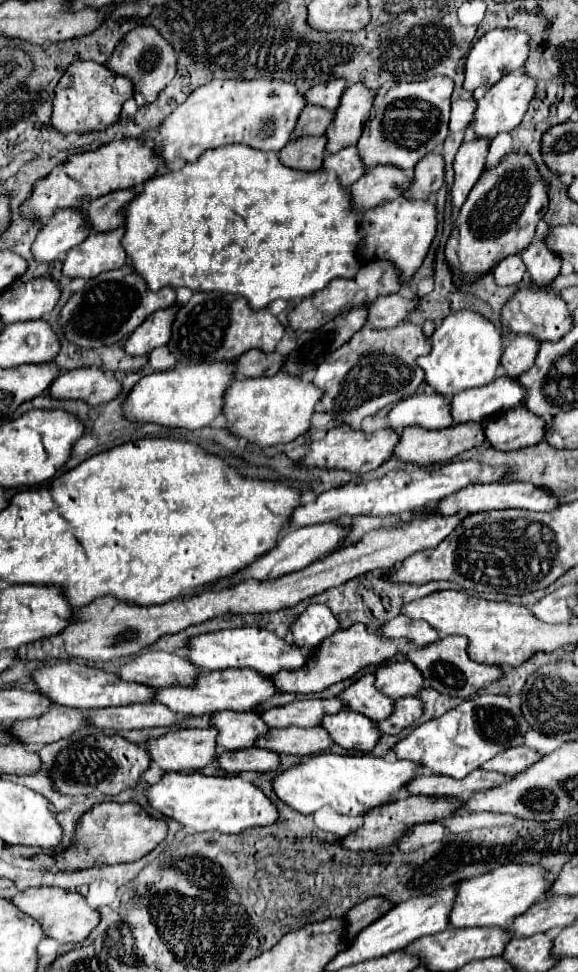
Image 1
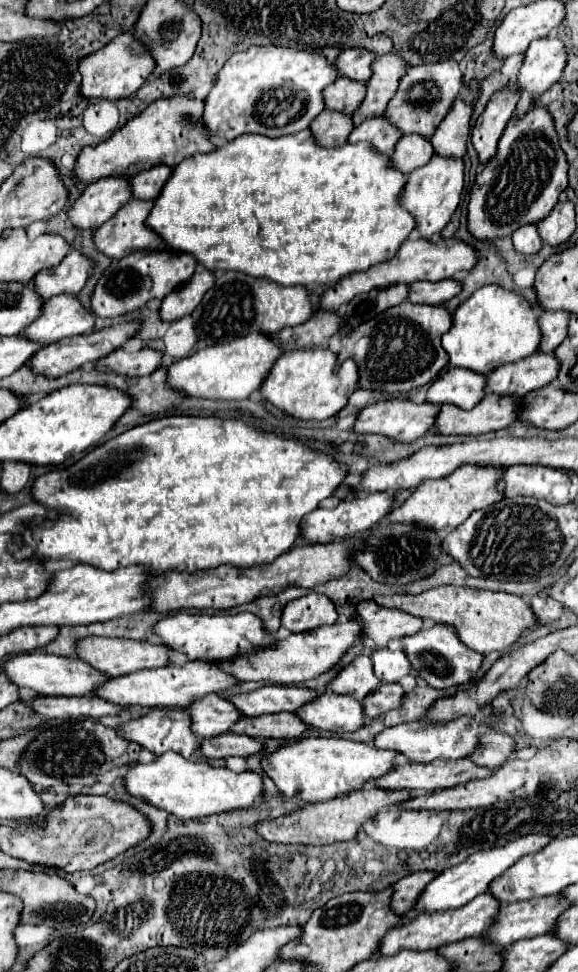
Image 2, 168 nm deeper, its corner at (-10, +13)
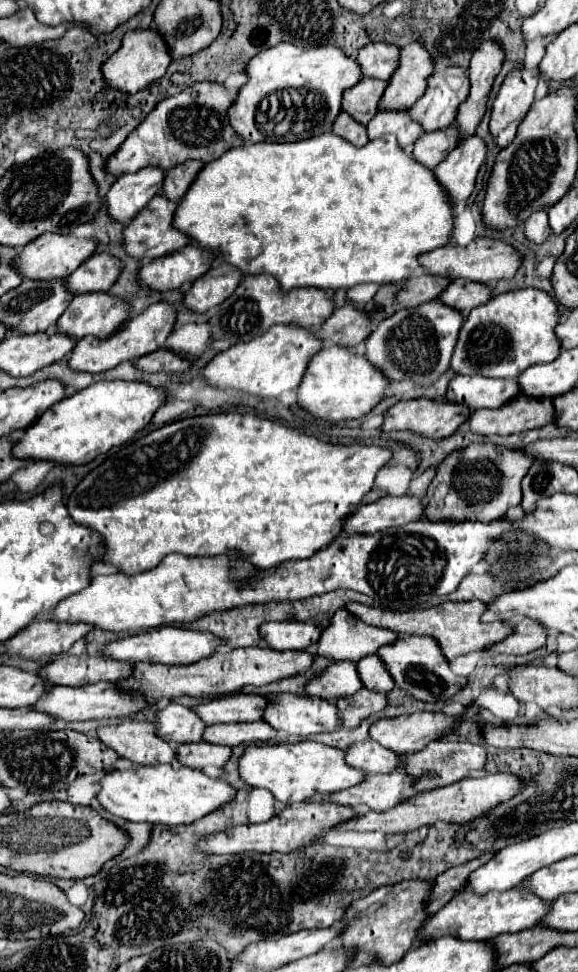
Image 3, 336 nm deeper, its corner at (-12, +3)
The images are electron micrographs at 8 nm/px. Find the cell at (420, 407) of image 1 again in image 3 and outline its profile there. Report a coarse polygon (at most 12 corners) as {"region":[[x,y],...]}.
{"region":[[457,375],[451,403],[497,409],[521,393],[515,379]]}

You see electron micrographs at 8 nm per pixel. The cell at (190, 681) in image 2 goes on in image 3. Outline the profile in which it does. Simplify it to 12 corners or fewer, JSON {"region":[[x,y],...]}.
{"region":[[113,683],[51,687],[29,709],[63,721],[127,717],[145,699]]}

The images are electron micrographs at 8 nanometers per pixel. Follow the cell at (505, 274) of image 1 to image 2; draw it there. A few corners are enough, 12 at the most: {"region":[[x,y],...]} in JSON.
{"region":[[525,225],[513,233],[521,255],[535,255],[543,247],[537,227]]}

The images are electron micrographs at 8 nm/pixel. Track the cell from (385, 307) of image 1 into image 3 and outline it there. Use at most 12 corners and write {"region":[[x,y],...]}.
{"region":[[455,279],[439,297],[453,309],[469,311],[487,303],[485,283]]}

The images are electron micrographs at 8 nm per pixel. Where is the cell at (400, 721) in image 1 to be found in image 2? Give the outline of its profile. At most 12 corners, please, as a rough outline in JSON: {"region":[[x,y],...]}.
{"region":[[383,683],[365,701],[365,715],[379,717],[399,709],[405,689]]}

